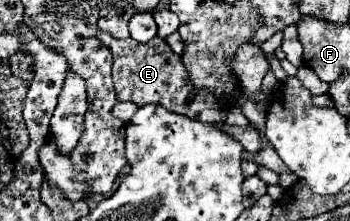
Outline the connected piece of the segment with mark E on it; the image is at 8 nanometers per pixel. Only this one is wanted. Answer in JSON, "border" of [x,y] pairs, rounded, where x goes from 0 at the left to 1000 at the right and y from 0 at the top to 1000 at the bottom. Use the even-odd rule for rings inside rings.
{"border":[[[280,140],[280,167],[291,204],[314,222],[326,267],[320,367],[337,457],[383,457],[394,484],[411,484],[423,466],[463,475],[491,511],[514,511],[531,520],[537,538],[583,557],[646,548],[646,502],[629,475],[617,475],[606,421],[594,421],[589,403],[560,403],[537,367],[537,321],[526,312],[520,267],[486,222],[486,204],[469,176],[440,167],[423,195],[389,195],[383,176],[331,176],[297,140]]]}

